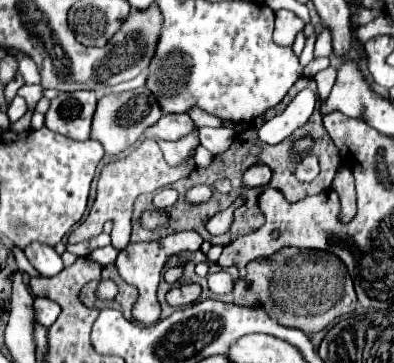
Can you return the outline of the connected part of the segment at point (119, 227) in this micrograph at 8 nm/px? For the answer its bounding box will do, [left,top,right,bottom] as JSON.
[68,139,195,251]

